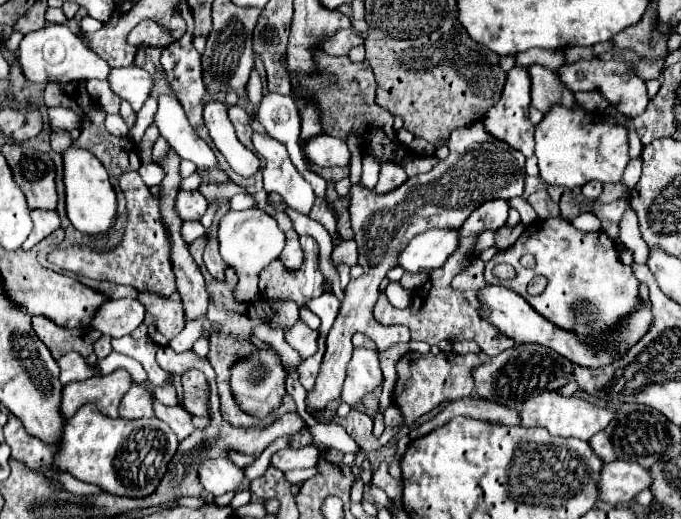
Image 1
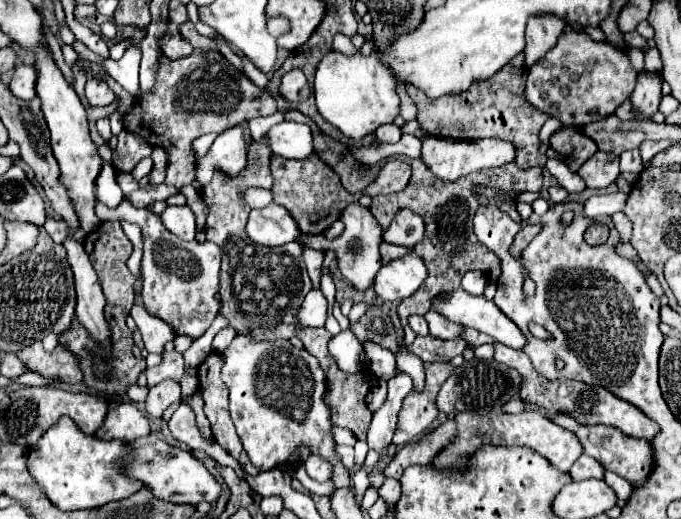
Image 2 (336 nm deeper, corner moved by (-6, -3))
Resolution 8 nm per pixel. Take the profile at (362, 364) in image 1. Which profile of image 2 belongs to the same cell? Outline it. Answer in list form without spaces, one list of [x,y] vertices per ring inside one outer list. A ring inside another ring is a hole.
[[[351,204],[349,208],[345,208],[345,212],[341,214],[341,222],[345,224],[345,230],[341,232],[341,236],[337,236],[335,240],[323,240],[321,244],[337,254],[335,262],[341,274],[345,276],[345,280],[349,280],[357,290],[367,290],[381,268],[379,246],[383,242],[383,228],[369,212],[369,208],[363,208],[361,204]]]

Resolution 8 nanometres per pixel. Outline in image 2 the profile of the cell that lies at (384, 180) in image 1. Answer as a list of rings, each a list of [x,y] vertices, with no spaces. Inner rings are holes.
[[[401,210],[401,212],[397,212],[397,216],[393,218],[391,226],[385,230],[383,238],[385,238],[385,242],[389,242],[389,244],[413,248],[413,244],[421,242],[423,232],[425,232],[423,220],[421,220],[415,212]]]

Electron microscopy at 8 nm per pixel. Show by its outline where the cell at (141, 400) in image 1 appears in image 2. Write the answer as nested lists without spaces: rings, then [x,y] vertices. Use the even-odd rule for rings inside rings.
[[[125,400],[107,412],[105,422],[95,432],[95,436],[99,440],[129,442],[129,440],[147,436],[149,432],[151,432],[151,426],[149,426],[149,418],[145,416],[145,412],[141,412],[137,404]]]

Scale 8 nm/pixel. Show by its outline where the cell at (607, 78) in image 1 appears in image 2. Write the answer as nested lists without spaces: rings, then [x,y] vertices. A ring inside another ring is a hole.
[[[565,28],[557,44],[529,68],[529,76],[525,84],[525,100],[535,110],[551,118],[559,118],[565,126],[585,126],[589,122],[615,114],[617,106],[631,96],[635,82],[637,82],[637,72],[623,50],[613,48],[611,44],[605,44],[605,42],[595,42],[587,34],[577,32],[573,28]]]

